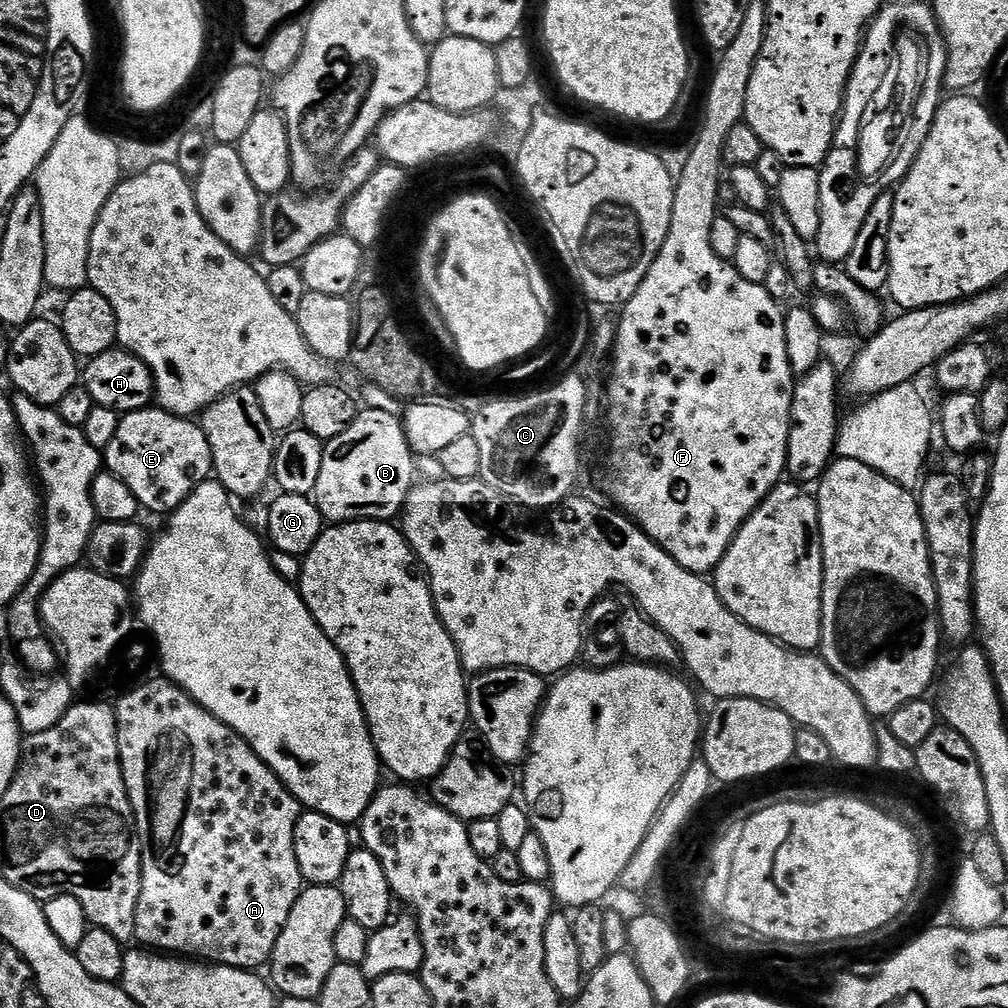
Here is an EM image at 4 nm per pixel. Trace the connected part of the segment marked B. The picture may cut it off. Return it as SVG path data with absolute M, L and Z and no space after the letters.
M364 408L356 415L354 422L350 422L350 426L338 434L338 438L325 443L322 471L318 474L314 493L316 509L325 521L332 524L348 524L352 520L395 521L401 515L408 491L414 487L412 475L415 477L417 472L418 464L404 433L401 417L386 410Z

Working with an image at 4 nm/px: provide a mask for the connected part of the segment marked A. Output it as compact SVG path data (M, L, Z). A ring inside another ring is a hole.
M167 678L137 683L115 701L116 737L120 751L120 765L130 798L132 813L136 819L136 835L140 842L142 862L142 890L136 911L135 939L145 949L159 950L164 954L179 954L184 958L199 958L213 964L228 964L232 968L259 969L259 964L267 965L272 959L272 951L278 942L278 934L294 910L306 882L298 870L298 858L294 854L294 830L302 811L299 800L291 790L279 780L274 770L268 768L256 751L230 726L226 726L214 714L210 714L198 702L189 698L178 685Z

